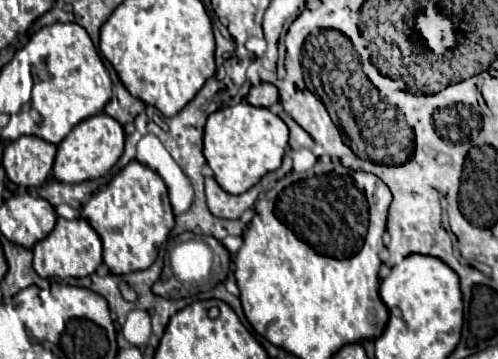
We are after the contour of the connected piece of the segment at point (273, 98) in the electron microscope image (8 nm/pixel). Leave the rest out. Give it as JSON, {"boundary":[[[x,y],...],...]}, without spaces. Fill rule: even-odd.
{"boundary":[[[260,83],[250,89],[250,93],[246,95],[246,101],[256,107],[270,107],[278,101],[278,89],[270,83]]]}

